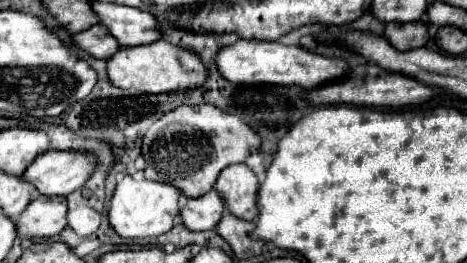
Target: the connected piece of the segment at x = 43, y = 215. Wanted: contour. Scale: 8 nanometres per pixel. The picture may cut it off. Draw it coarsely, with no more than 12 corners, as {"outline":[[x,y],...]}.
{"outline":[[66,197],[30,201],[18,237],[50,239],[68,225]]}

